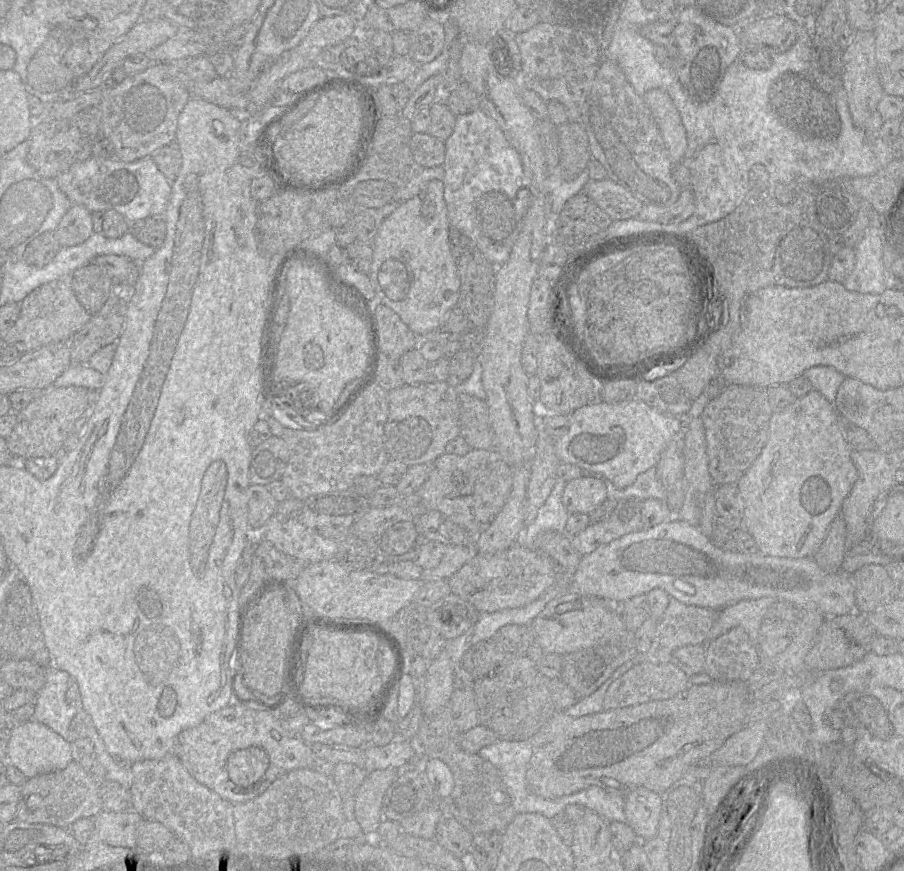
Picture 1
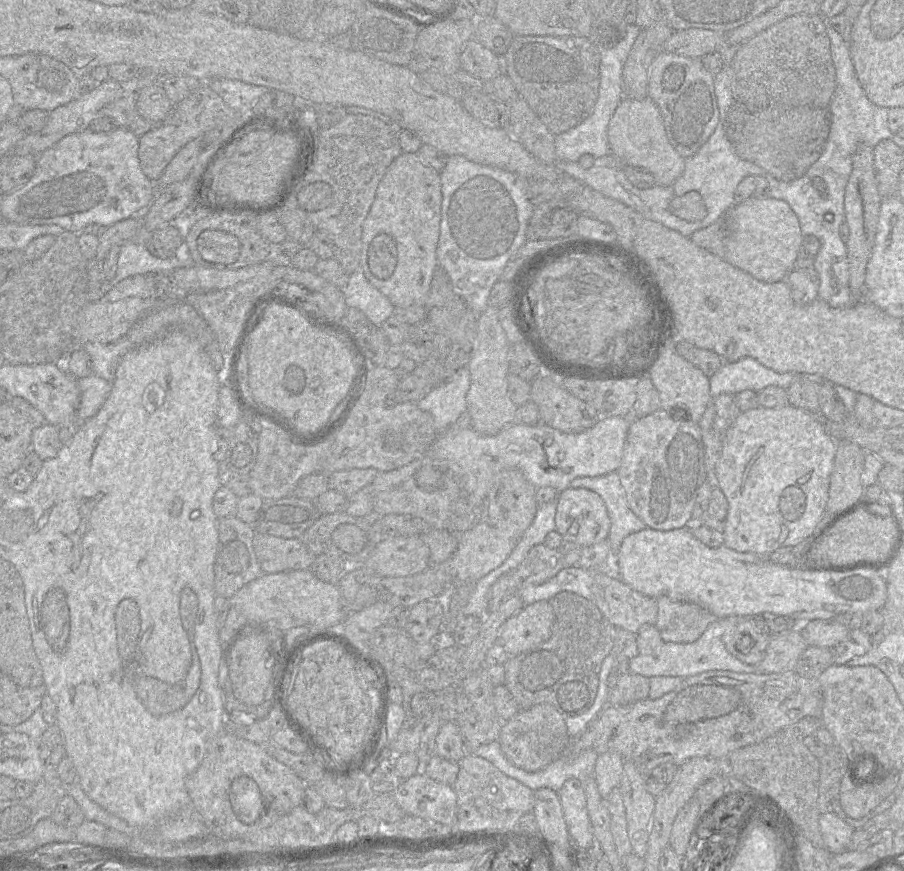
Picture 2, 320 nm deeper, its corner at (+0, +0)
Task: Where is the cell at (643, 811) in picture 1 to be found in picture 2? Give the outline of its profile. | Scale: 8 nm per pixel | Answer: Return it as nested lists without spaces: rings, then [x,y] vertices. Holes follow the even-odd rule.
[[[607,751],[598,756],[594,779],[601,797],[607,798],[615,787],[619,787],[625,760],[616,751]]]

